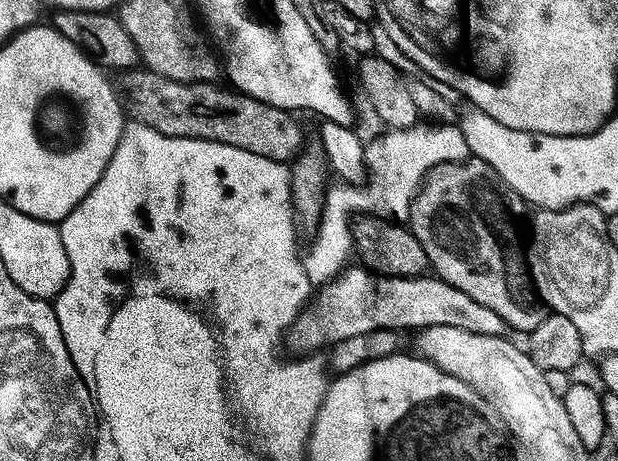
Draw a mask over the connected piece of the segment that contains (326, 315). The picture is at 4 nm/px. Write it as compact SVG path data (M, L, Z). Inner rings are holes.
M362 266L346 267L337 275L324 283L306 307L292 321L284 331L283 344L289 351L297 356L307 356L316 353L317 349L332 346L342 342L348 337L359 336L360 333L381 330L406 331L407 328L420 330L429 325L453 326L467 332L481 335L503 336L507 327L491 308L476 303L471 296L464 295L459 288L450 284L448 279L438 278L431 274L417 275L415 277L387 277L376 275Z

